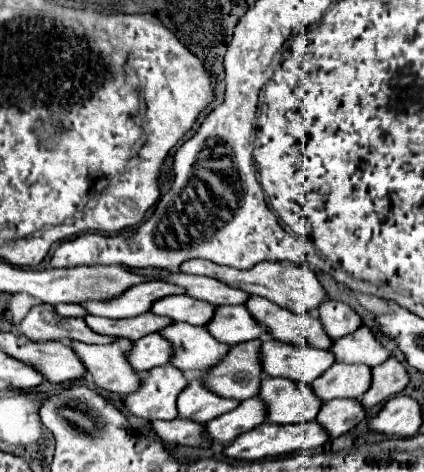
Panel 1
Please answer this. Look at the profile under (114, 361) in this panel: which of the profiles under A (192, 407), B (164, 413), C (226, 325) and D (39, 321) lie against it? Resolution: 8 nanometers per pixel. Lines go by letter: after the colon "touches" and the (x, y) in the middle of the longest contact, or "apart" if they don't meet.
A: apart
B: touches (136, 389)
C: apart
D: touches (92, 344)

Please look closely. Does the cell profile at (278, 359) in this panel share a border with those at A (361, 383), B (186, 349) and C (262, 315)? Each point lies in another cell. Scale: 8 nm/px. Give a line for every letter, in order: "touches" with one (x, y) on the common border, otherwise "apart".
A: touches (323, 373)
B: apart
C: touches (296, 344)

